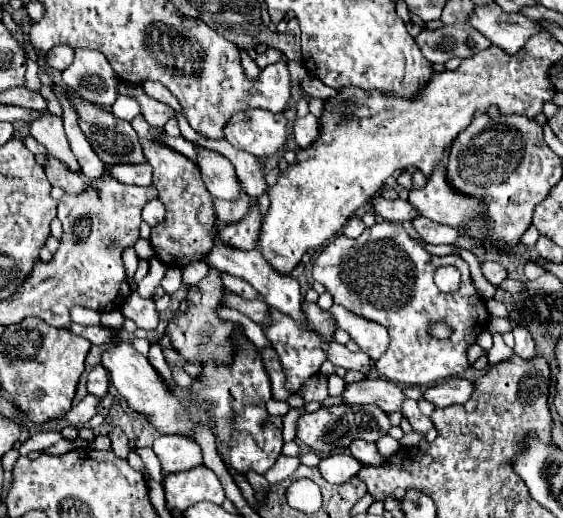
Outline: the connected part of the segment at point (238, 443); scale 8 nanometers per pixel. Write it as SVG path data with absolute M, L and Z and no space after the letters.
M233 331L230 341L233 343L233 361L229 365L213 365L213 361L209 361L209 365L203 365L201 375L195 377L193 383L185 389L179 385L175 385L175 389L171 389L161 379L161 375L157 375L157 371L151 367L149 359L145 355L137 353L133 349L133 345L129 345L129 343L117 343L117 345L107 347L103 353L103 365L109 371L111 383L115 385L119 395L125 397L125 401L129 403L129 407L133 411L145 415L147 421L155 427L155 431L159 435L183 435L183 437L193 439L195 427L205 425L211 429L211 433L215 437L217 453L223 459L223 463L245 477L245 473L249 469L255 469L257 473L265 473L269 467L273 467L275 459L281 455L283 439L281 430L273 423L269 423L267 407L263 407L271 399L271 381L269 381L269 373L265 373L265 365L261 361L261 351L241 331Z

